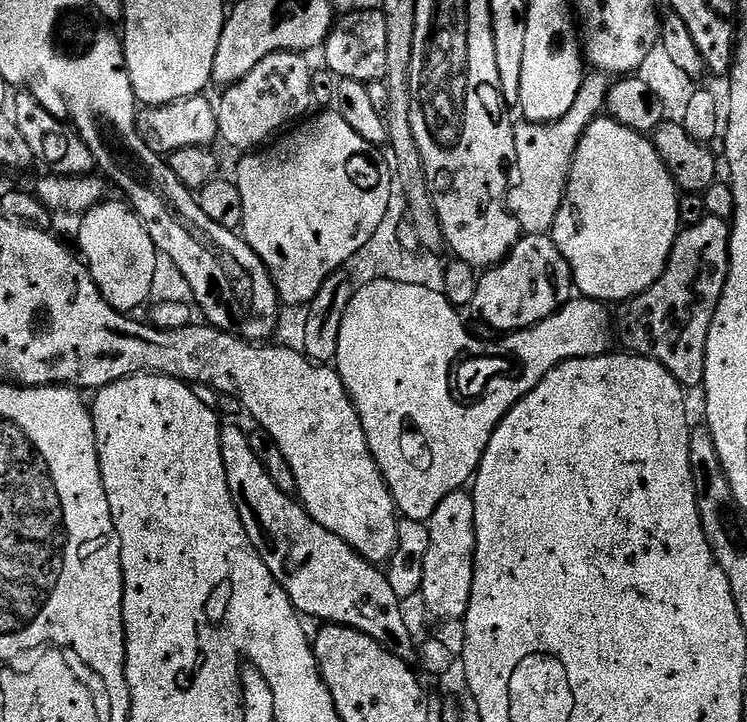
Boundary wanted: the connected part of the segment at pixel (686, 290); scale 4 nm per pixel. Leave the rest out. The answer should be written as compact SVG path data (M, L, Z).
M705 215L702 222L687 225L677 236L666 270L658 282L654 282L654 286L642 294L623 301L617 307L620 309L614 312L614 332L619 343L621 340L629 353L657 360L662 367L670 370L670 374L685 390L699 389L704 383L706 338L728 277L728 243L731 237L729 221L719 220L717 216Z

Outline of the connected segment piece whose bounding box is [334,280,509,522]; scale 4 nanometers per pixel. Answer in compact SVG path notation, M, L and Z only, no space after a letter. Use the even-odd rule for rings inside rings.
M375 280L369 284L359 285L353 291L356 293L353 294L352 301L349 299L344 305L344 317L340 323L338 350L336 351L336 359L334 361L336 373L342 378L344 388L348 391L348 397L351 398L358 418L362 422L362 430L366 434L366 442L370 446L370 454L374 458L374 462L378 466L378 470L390 490L392 500L396 503L397 513L403 519L419 520L421 522L426 522L432 517L434 510L438 510L438 502L442 502L442 498L446 498L446 494L461 491L475 477L476 469L480 467L480 460L484 457L486 446L490 442L494 430L500 424L501 418L507 414L509 409L506 406L494 406L493 404L480 408L455 408L452 400L446 397L444 371L446 370L447 360L451 359L453 354L469 350L483 353L485 341L480 338L475 340L464 329L464 324L460 321L459 316L461 313L456 306L448 301L443 291L437 290L435 292L434 289L427 288L426 284L424 282L403 284L402 282L394 282L393 280Z

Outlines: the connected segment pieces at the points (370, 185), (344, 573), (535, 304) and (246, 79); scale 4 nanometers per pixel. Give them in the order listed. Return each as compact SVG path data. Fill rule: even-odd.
M327 111L321 116L313 115L305 119L284 134L289 136L281 135L263 150L241 155L244 157L234 176L235 186L242 198L243 238L254 254L262 258L266 270L272 276L280 303L284 306L311 305L325 280L339 273L342 265L351 256L358 254L358 250L362 250L370 238L374 238L382 218L386 218L388 203L394 194L394 188L384 181L384 160L376 153L379 151L370 142L354 134L354 130L346 126L336 111Z
M225 423L221 427L220 445L230 498L235 500L251 544L297 612L305 617L314 616L319 622L356 629L374 638L402 661L415 663L416 638L404 622L401 597L394 594L387 575L326 530L297 499L274 485L250 449L247 433L238 425Z
M526 234L499 264L479 277L470 310L497 332L507 334L552 316L571 299L573 288L572 271L551 235Z
M275 52L259 60L254 70L250 70L250 74L243 76L239 82L225 87L224 97L218 100L216 110L219 139L225 140L232 148L256 150L281 130L307 117L308 107L312 104L312 72L304 59L298 52Z

